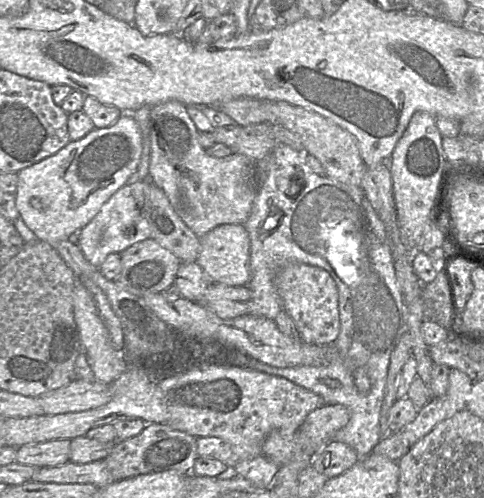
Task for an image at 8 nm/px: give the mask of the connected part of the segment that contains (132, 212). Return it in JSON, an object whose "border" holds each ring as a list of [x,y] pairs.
{"border":[[[146,179],[126,184],[106,201],[97,215],[80,230],[78,246],[86,260],[99,269],[109,254],[121,253],[131,245],[150,238],[151,229],[142,215],[146,187],[152,181]]]}

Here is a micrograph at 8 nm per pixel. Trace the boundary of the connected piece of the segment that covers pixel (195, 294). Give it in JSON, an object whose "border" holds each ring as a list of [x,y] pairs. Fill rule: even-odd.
{"border":[[[181,262],[173,286],[177,288],[179,296],[201,303],[211,283],[213,282],[196,262]]]}

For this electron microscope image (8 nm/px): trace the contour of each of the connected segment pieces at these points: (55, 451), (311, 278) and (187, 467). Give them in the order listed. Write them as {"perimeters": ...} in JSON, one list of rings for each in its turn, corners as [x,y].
{"perimeters":[[[[50,440],[23,445],[17,448],[15,462],[37,468],[63,465],[70,462],[70,440]]],[[[291,264],[283,268],[275,280],[282,308],[293,319],[299,338],[309,344],[333,343],[340,332],[338,288],[329,273],[307,264]]],[[[151,423],[137,436],[117,441],[104,460],[116,481],[161,471],[190,475],[194,462],[199,457],[196,440],[197,437],[167,424]]]]}

